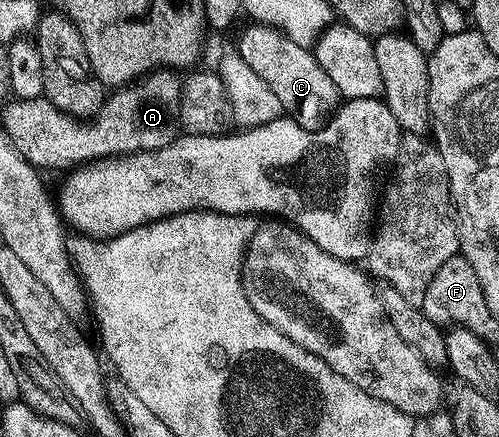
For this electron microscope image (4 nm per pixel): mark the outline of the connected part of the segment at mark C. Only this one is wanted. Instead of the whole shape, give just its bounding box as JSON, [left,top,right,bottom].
[239,24,339,131]

